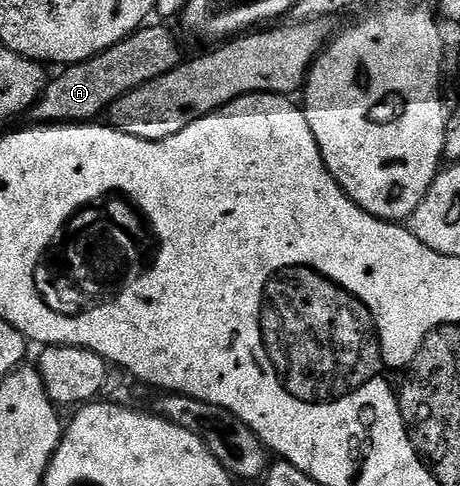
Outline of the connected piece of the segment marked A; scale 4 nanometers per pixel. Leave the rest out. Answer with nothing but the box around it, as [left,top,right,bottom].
[30,24,182,125]

